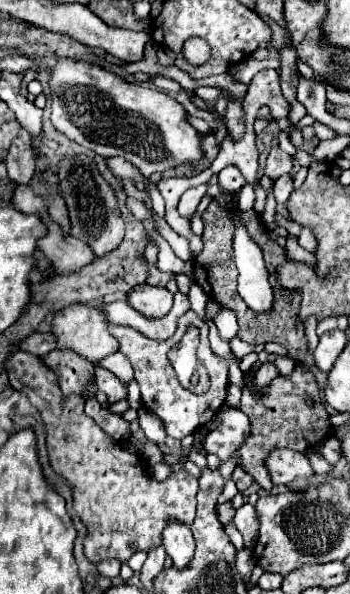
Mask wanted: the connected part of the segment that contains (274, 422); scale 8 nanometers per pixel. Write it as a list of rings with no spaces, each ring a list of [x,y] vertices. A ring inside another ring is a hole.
[[[296,365],[290,375],[278,375],[270,387],[260,391],[264,397],[254,397],[246,387],[242,391],[240,409],[248,415],[252,423],[252,431],[238,449],[240,453],[240,465],[244,465],[246,471],[254,477],[254,481],[270,491],[272,489],[272,477],[266,467],[266,459],[272,453],[272,449],[294,449],[294,451],[308,451],[316,445],[320,445],[326,437],[334,435],[334,425],[330,423],[330,413],[326,411],[320,395],[320,387],[316,383],[316,377],[312,371],[308,371],[302,365]],[[306,397],[314,399],[314,407],[306,405]]]

